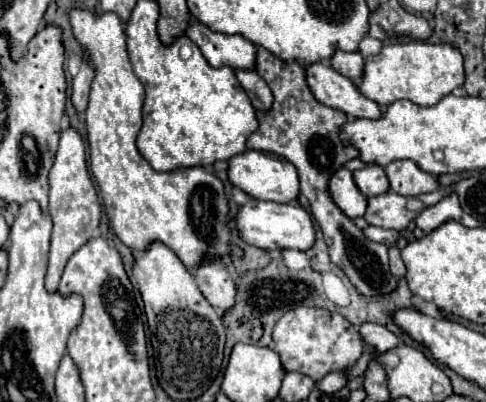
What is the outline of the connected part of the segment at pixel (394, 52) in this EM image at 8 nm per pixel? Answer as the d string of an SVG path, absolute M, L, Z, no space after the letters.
M414 40L408 44L388 44L376 56L368 56L358 90L382 106L388 106L400 98L406 98L418 106L434 106L442 96L450 94L462 84L464 64L460 52L454 46Z

